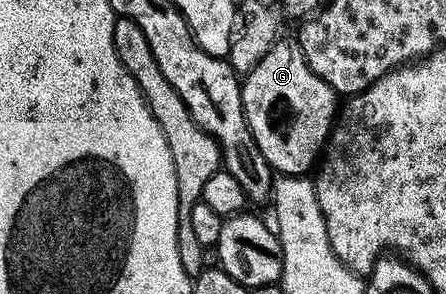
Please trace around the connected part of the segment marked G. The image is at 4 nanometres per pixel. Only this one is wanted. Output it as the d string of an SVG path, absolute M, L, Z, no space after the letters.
M289 36L279 40L245 75L242 103L248 128L270 169L278 174L300 175L319 161L340 106L334 89L308 68L300 44Z

